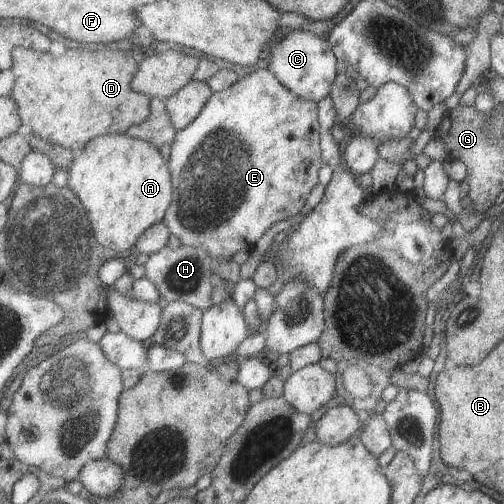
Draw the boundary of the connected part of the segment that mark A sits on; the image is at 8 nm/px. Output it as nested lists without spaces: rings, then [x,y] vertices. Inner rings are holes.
[[[111,133],[93,138],[87,144],[87,148],[77,153],[67,173],[67,186],[79,195],[89,210],[93,236],[99,244],[115,252],[133,250],[147,229],[166,218],[167,211],[174,201],[175,187],[170,163],[165,161],[159,147],[128,133]]]

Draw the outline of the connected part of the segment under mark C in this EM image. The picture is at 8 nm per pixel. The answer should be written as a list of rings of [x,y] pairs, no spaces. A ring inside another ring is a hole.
[[[290,31],[281,41],[273,42],[266,54],[271,69],[277,78],[296,95],[308,101],[319,102],[331,94],[337,73],[337,55],[328,38],[314,32]]]

